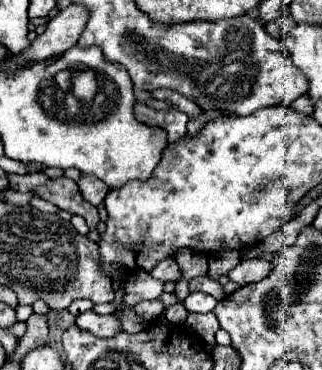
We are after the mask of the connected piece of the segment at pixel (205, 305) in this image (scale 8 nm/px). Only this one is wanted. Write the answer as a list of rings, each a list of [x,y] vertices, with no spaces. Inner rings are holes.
[[[191,292],[185,300],[183,306],[187,312],[197,312],[197,314],[205,314],[211,312],[217,306],[217,300],[205,292]]]

